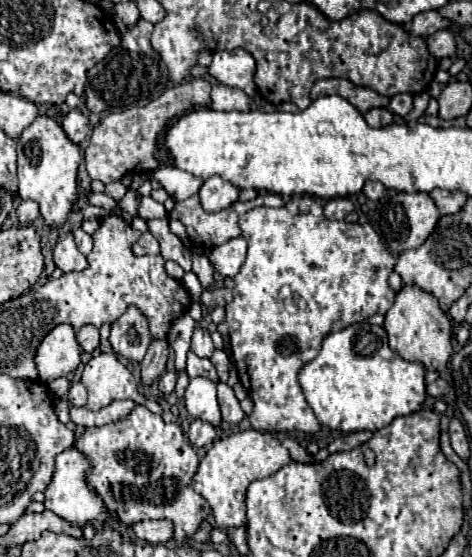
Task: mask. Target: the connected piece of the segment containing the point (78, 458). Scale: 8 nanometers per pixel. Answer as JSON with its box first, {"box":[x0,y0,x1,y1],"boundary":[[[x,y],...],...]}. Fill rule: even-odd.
{"box":[44,448,106,526],"boundary":[[[70,448],[70,450],[58,454],[54,478],[52,478],[50,486],[44,492],[44,496],[46,496],[44,506],[46,506],[46,510],[52,510],[60,518],[66,518],[68,522],[72,522],[76,526],[84,526],[88,522],[96,524],[98,520],[104,522],[104,514],[106,514],[106,508],[102,506],[98,496],[86,486],[86,480],[84,480],[86,470],[88,470],[88,462],[76,448]]]}

